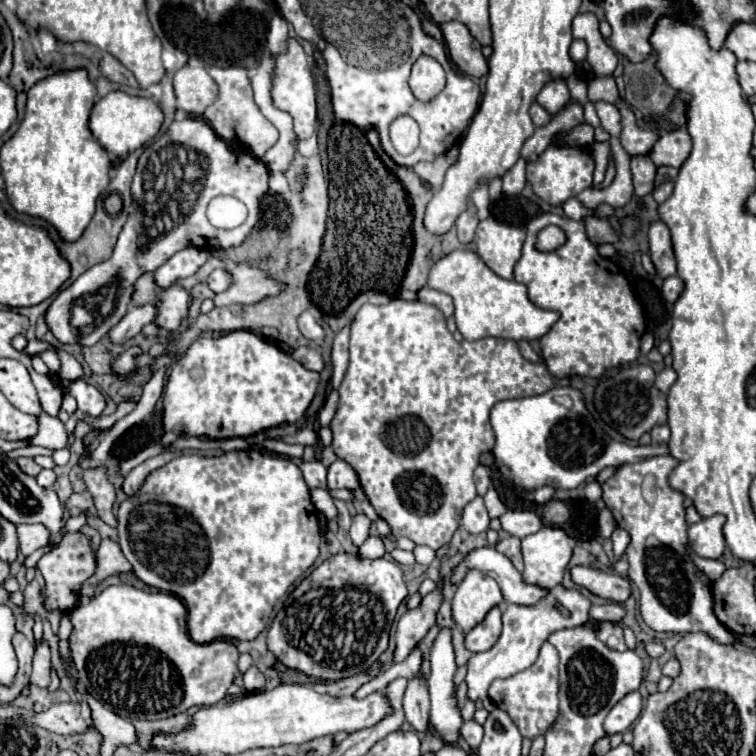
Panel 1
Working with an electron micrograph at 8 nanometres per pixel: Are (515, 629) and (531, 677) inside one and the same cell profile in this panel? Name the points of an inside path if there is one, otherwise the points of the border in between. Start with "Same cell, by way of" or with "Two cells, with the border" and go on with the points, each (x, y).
Two cells, with the border (489, 697), (489, 687), (494, 680), (509, 678), (526, 668), (530, 668), (536, 662), (542, 644), (548, 641)

